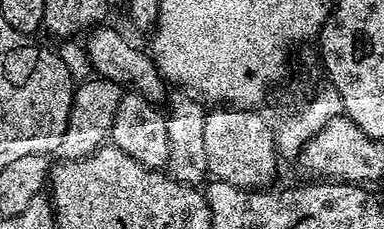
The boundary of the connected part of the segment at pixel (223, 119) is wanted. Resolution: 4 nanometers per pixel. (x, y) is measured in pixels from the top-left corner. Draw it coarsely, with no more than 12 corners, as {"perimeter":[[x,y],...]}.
{"perimeter":[[252,108],[204,122],[207,173],[242,189],[276,176],[273,127]]}

